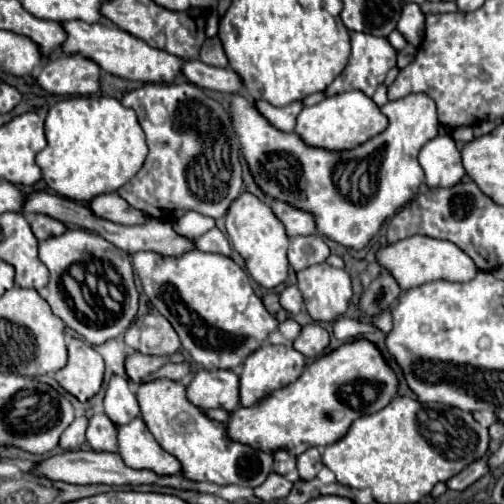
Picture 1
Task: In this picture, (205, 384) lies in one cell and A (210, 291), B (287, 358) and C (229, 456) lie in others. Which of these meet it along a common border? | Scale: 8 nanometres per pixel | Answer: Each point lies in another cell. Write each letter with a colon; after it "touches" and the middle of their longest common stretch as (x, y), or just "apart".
A: touches (213, 368)
B: touches (238, 391)
C: touches (188, 399)

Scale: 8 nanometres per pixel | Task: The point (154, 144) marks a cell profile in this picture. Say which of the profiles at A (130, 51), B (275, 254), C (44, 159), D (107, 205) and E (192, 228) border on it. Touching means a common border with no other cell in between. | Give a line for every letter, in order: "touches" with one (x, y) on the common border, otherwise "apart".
A: touches (154, 82)
B: touches (231, 203)
C: touches (145, 142)
D: touches (134, 207)
E: touches (198, 213)

